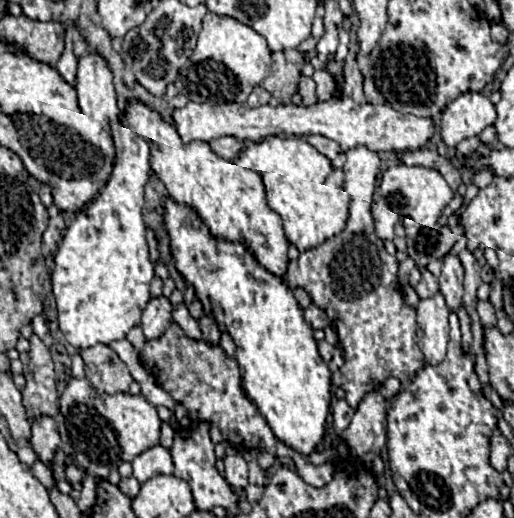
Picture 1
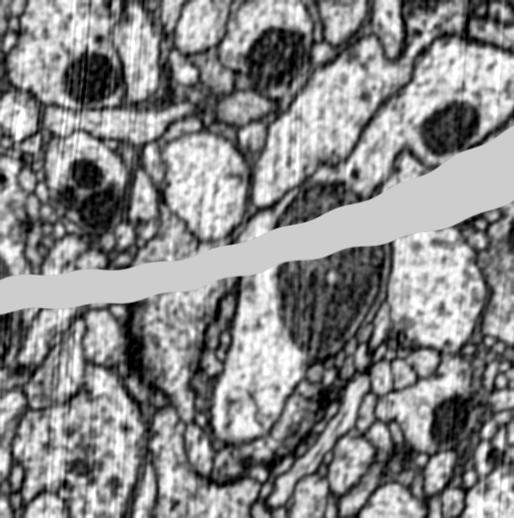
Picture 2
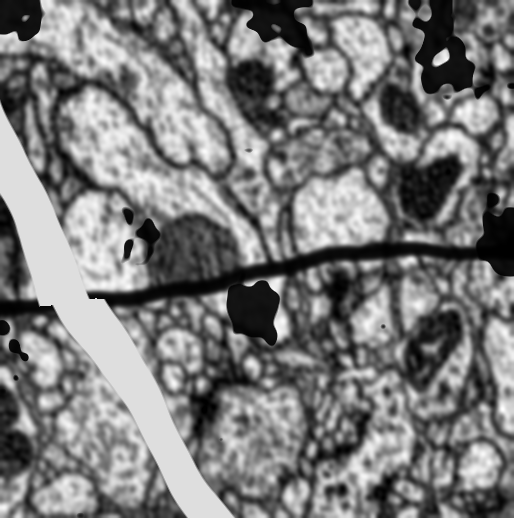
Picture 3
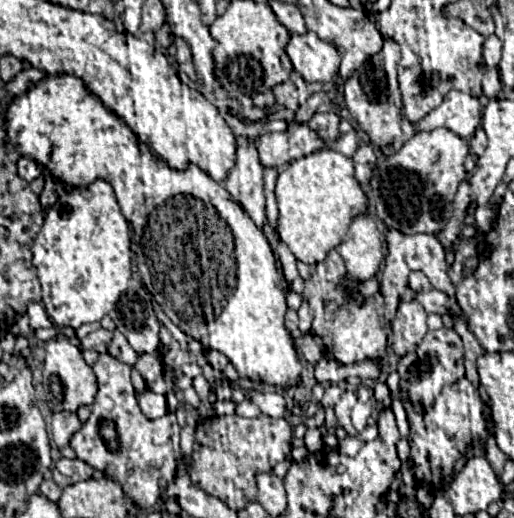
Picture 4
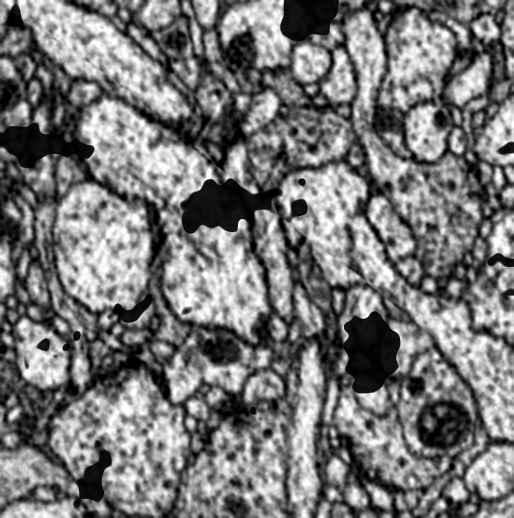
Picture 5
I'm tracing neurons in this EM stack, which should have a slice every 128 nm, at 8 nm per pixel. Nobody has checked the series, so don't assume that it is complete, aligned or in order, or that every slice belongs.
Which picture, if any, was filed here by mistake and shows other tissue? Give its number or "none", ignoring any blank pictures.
none

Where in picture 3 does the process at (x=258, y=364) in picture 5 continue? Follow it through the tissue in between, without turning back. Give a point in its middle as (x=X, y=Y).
(x=174, y=377)

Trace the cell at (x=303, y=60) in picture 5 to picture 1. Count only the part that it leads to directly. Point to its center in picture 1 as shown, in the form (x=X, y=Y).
(x=283, y=13)

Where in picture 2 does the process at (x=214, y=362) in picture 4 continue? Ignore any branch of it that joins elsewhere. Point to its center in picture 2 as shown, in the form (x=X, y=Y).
(x=315, y=372)

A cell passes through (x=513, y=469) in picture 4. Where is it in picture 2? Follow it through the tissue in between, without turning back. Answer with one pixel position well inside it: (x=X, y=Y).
(x=16, y=476)

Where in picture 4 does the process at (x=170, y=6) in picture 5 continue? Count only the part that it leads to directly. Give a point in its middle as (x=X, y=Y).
(x=153, y=12)

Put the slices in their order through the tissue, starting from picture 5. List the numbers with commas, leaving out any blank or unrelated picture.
5, 3, 4, 2, 1

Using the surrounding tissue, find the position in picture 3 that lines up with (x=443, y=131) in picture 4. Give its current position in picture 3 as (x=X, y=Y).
(x=457, y=136)

